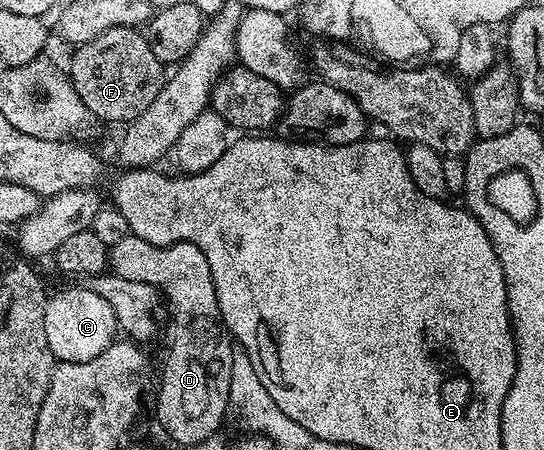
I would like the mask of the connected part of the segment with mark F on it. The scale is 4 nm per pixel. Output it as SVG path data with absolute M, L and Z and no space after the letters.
M138 28L104 30L100 38L92 38L92 42L77 45L73 52L68 75L76 94L80 94L80 102L84 102L95 121L107 120L110 124L125 126L140 114L144 114L144 110L148 110L152 102L156 102L156 94L160 94L164 83L164 65L158 61L156 54L152 54L145 35Z

